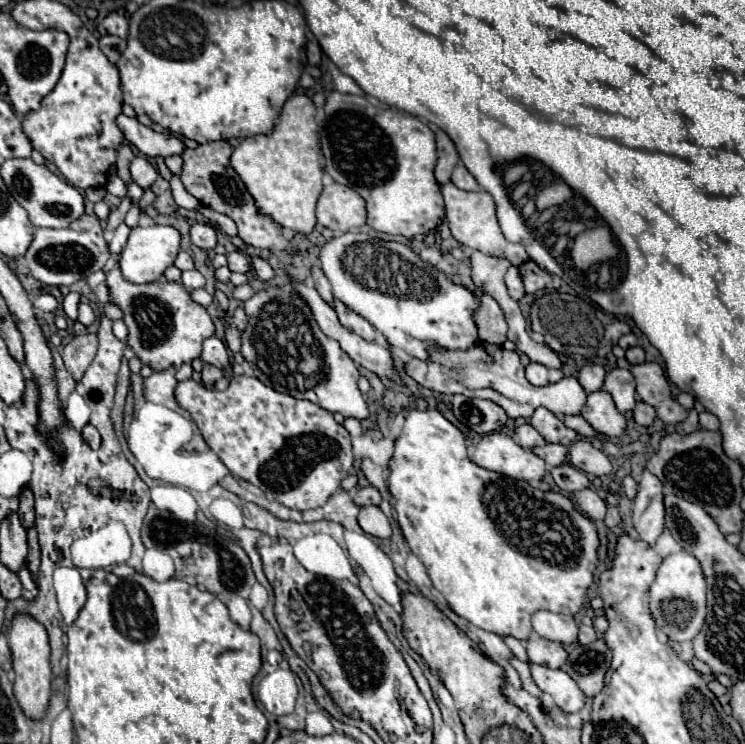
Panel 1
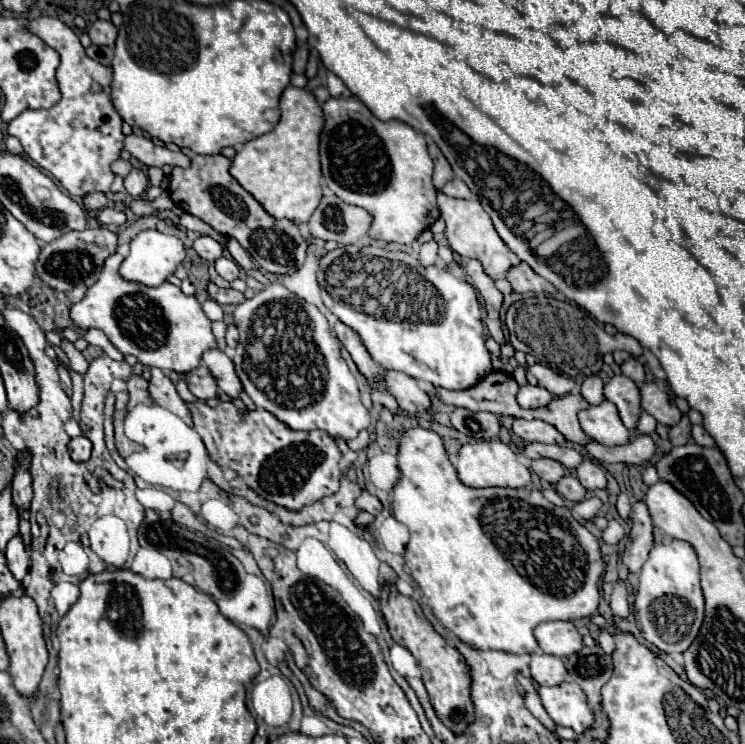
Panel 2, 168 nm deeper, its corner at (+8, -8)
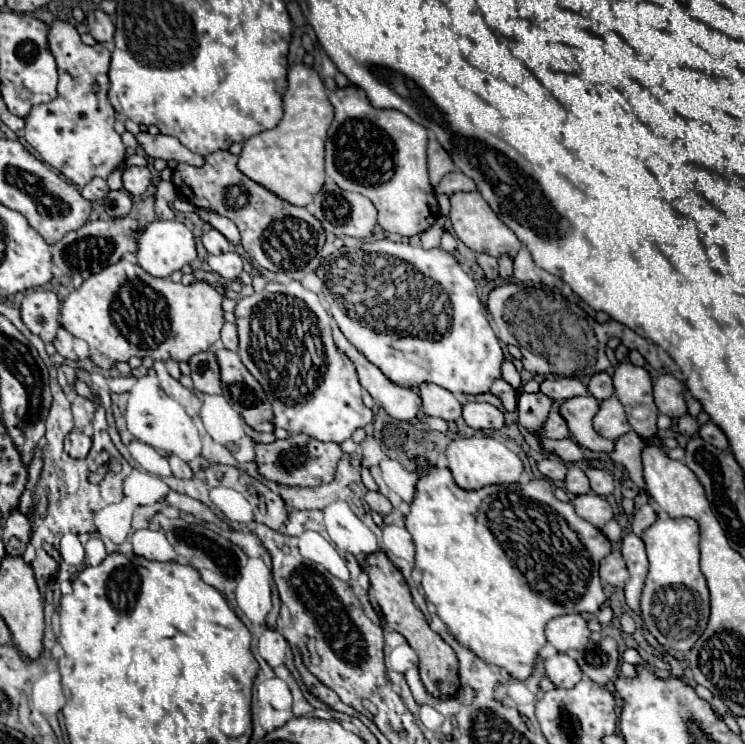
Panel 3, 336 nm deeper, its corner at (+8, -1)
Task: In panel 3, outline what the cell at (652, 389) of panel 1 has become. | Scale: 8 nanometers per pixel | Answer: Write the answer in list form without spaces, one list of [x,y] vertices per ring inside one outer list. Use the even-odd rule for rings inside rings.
[[[662,374],[654,384],[654,402],[662,414],[670,418],[680,418],[686,414],[684,392],[686,392],[684,382],[670,374]]]

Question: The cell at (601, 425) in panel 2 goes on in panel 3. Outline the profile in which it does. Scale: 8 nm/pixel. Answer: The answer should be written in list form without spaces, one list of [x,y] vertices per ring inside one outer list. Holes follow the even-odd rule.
[[[616,396],[602,400],[600,412],[594,416],[594,428],[600,436],[610,438],[610,440],[618,440],[630,430],[624,408]]]

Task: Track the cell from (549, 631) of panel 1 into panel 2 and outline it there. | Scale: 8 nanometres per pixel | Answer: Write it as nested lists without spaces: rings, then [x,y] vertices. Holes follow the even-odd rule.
[[[546,621],[534,629],[534,637],[544,653],[570,657],[582,649],[582,637],[570,621]]]

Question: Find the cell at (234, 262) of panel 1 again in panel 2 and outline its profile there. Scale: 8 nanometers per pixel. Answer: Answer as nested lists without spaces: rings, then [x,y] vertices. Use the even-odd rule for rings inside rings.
[[[220,257],[216,261],[216,271],[220,277],[224,277],[226,281],[234,281],[238,275],[240,275],[240,267],[236,265],[234,259],[228,259],[228,257]]]

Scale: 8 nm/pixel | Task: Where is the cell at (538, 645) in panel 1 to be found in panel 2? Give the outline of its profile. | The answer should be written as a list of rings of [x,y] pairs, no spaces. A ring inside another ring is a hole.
[[[540,651],[530,653],[530,673],[538,685],[558,685],[568,677],[564,661],[560,657]]]

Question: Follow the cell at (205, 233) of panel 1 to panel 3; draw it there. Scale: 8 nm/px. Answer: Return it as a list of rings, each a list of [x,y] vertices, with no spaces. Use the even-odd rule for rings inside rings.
[[[210,228],[208,232],[204,232],[202,244],[204,244],[204,248],[206,248],[210,254],[220,254],[220,252],[234,250],[234,246],[232,246],[218,230],[214,230],[214,228]]]

